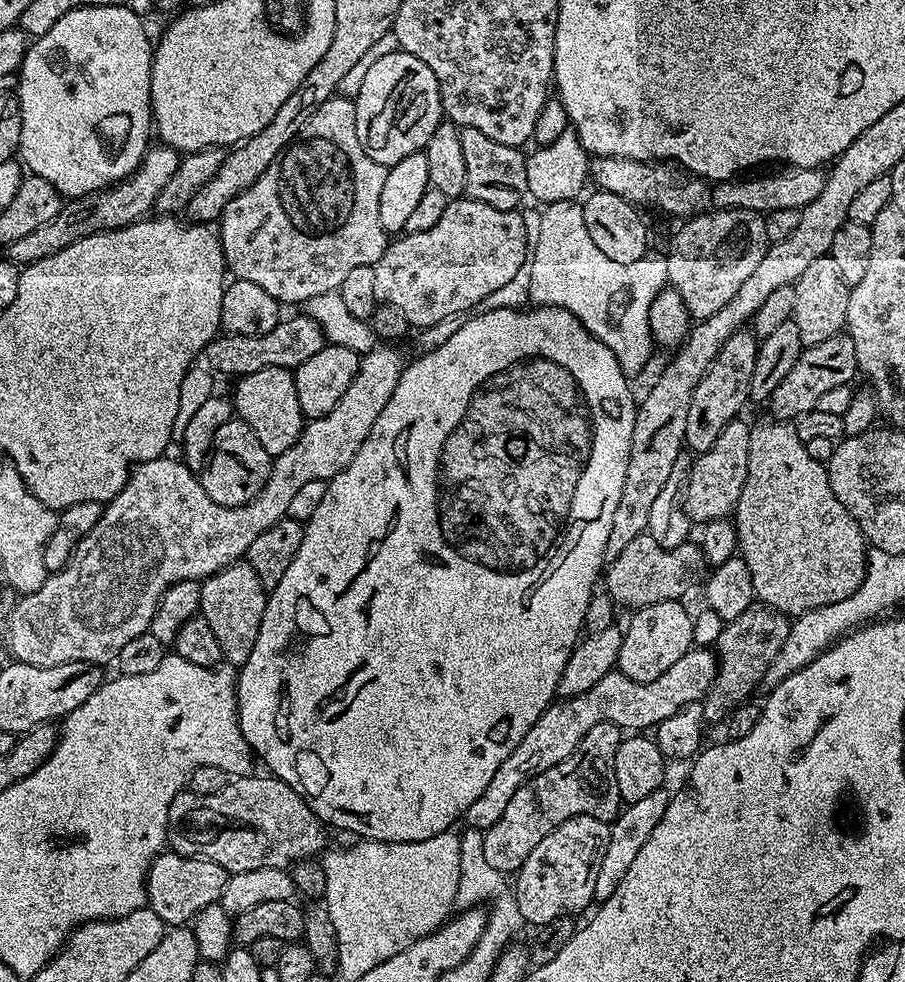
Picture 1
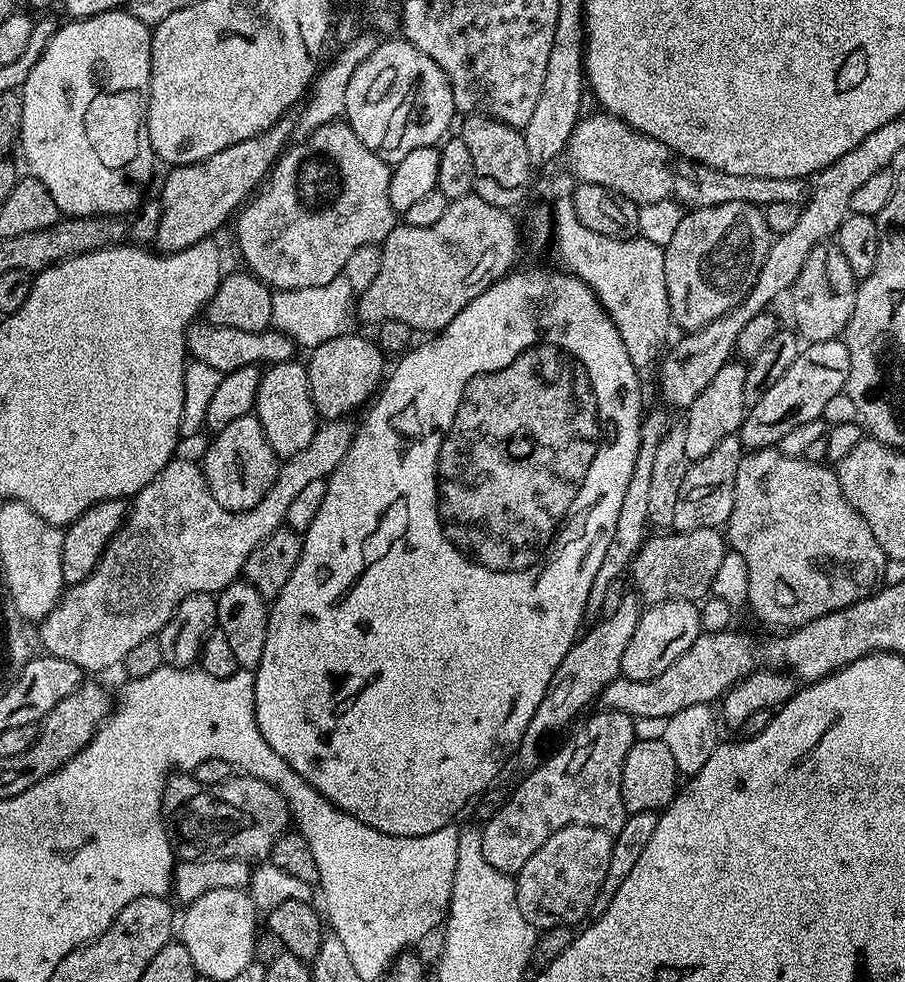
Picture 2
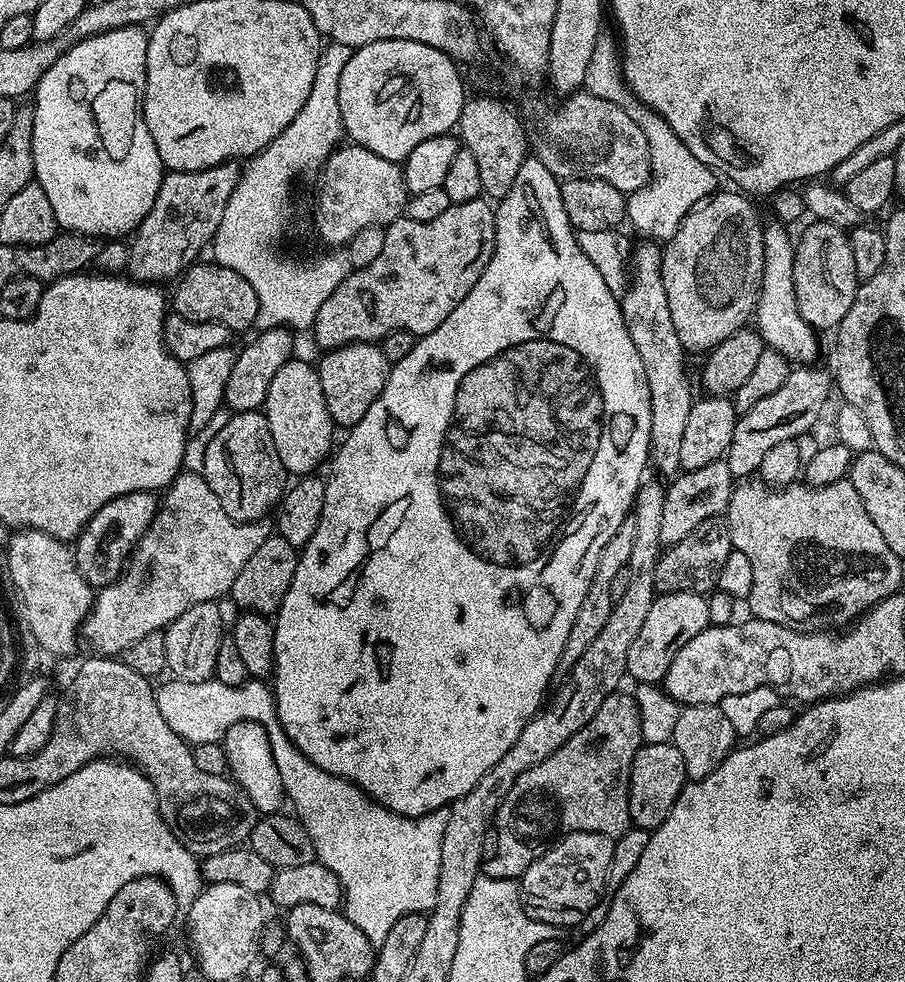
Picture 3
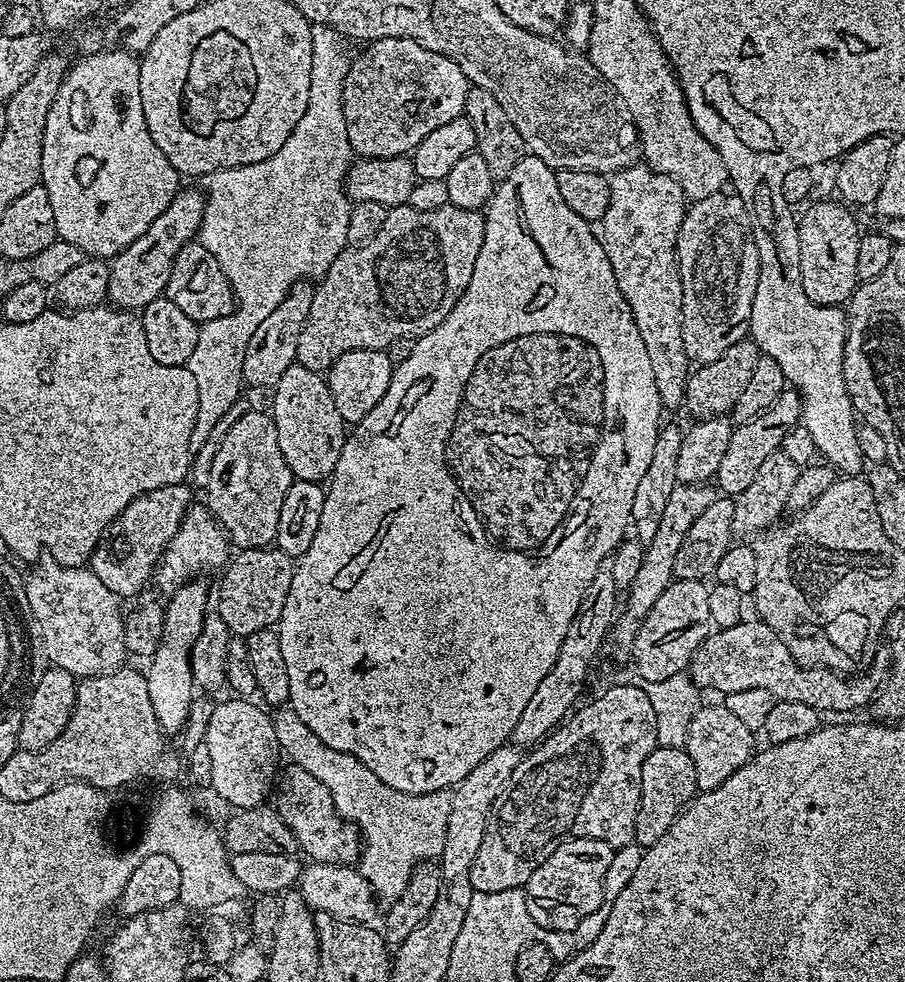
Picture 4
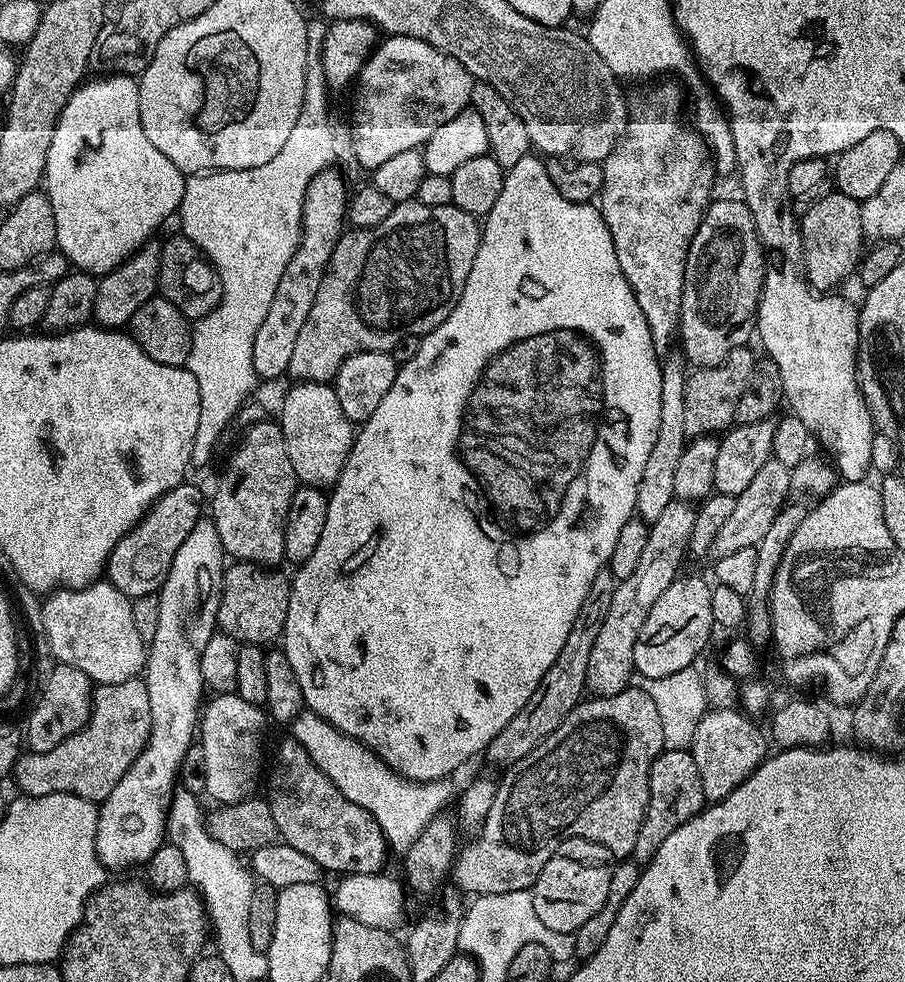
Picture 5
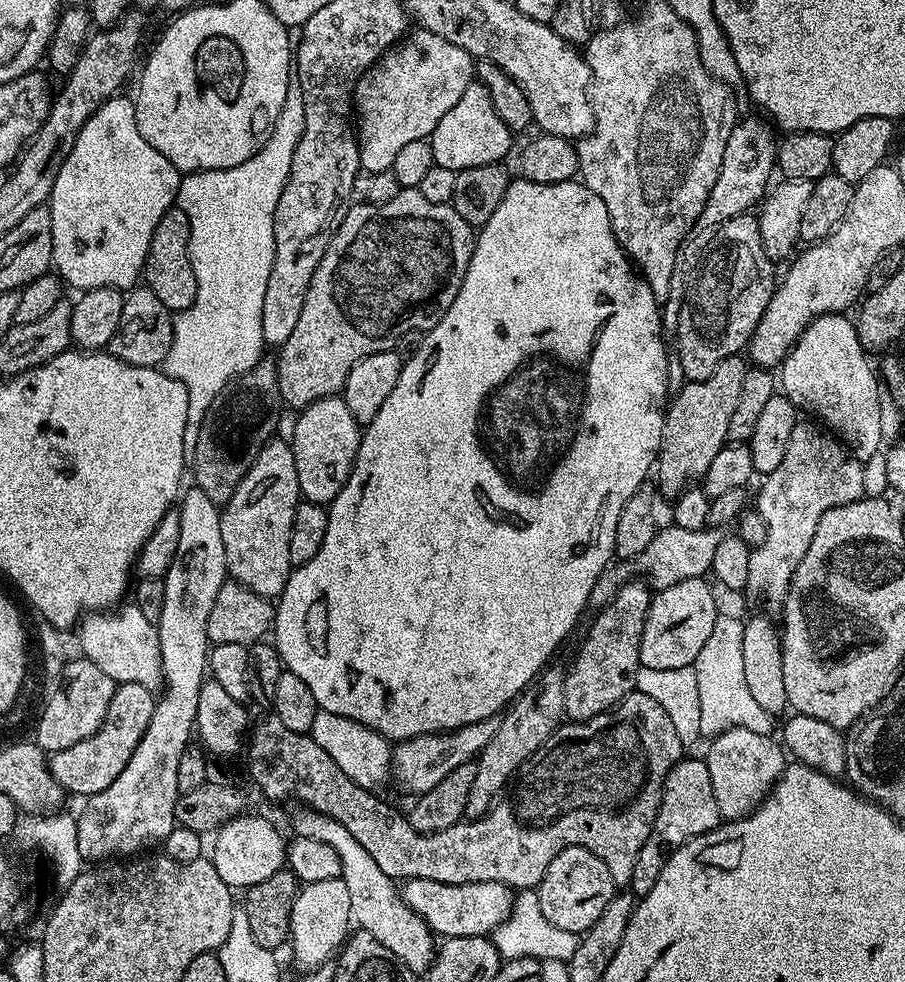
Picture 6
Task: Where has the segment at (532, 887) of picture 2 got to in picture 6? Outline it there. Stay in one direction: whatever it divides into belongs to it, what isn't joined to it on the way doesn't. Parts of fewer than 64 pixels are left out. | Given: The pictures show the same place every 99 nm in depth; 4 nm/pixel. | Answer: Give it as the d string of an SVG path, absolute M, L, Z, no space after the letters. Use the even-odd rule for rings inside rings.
M570 847L564 848L552 859L538 886L542 914L546 916L547 921L552 922L559 929L579 934L583 934L590 926L594 926L594 922L598 922L598 918L602 918L602 910L606 910L610 898L615 896L617 891L618 886L614 882L614 878L610 878L610 870L606 870L606 862L602 862L602 858L598 858L598 854L585 848Z

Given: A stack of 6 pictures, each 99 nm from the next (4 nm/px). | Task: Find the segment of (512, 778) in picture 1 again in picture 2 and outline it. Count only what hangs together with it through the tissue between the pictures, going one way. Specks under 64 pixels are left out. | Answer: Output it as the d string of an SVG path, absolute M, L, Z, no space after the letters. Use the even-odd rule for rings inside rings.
M734 631L704 632L692 643L690 650L686 650L686 654L682 654L682 658L678 658L678 662L674 662L674 666L670 666L662 674L658 674L658 678L653 680L617 678L614 682L610 682L610 686L606 686L606 690L600 695L599 703L607 710L618 710L635 719L668 719L668 717L678 714L678 710L686 710L686 706L712 704L719 701L732 685L744 680L751 672L757 671L758 668L755 642L750 637Z

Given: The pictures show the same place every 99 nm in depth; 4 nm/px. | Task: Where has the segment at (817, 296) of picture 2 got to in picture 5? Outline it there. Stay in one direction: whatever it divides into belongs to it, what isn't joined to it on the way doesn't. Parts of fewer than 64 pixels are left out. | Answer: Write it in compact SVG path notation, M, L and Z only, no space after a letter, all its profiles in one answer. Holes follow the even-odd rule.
M839 190L831 191L825 196L817 195L817 200L805 210L804 217L801 215L798 220L800 237L804 243L804 270L808 274L809 284L816 290L833 289L830 287L839 282L840 276L846 276L851 271L853 273L861 253L861 201L850 198Z

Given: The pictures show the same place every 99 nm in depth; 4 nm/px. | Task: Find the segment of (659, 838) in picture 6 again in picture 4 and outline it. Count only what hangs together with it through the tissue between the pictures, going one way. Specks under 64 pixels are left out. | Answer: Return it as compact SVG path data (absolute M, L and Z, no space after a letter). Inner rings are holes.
M657 747L642 762L642 794L638 806L638 822L636 823L635 843L641 848L649 848L674 822L680 813L696 799L698 789L694 778L694 762L690 762L690 754L685 747Z

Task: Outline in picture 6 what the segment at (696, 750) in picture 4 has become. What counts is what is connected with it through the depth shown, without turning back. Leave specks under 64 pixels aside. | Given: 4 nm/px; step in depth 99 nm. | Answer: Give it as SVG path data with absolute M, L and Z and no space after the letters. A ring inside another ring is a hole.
M732 728L726 730L724 733L720 733L713 737L708 744L708 753L706 753L706 759L708 761L708 769L710 770L710 783L714 785L714 802L718 802L718 810L720 811L721 817L725 821L729 820L743 820L745 816L749 816L753 810L768 796L768 793L772 791L776 781L780 779L781 774L784 773L786 767L786 752L782 747L779 739L772 740L773 737L766 733L755 733L752 730L742 728Z

